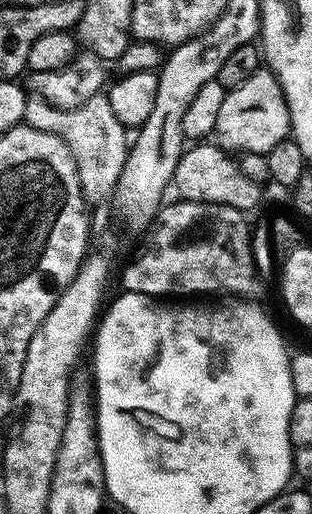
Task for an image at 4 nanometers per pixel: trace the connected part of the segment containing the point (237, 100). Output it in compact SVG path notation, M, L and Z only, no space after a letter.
M268 67L258 68L243 86L226 91L223 107L219 110L216 135L226 149L242 148L245 152L267 154L284 140L290 139L289 106L281 84Z

